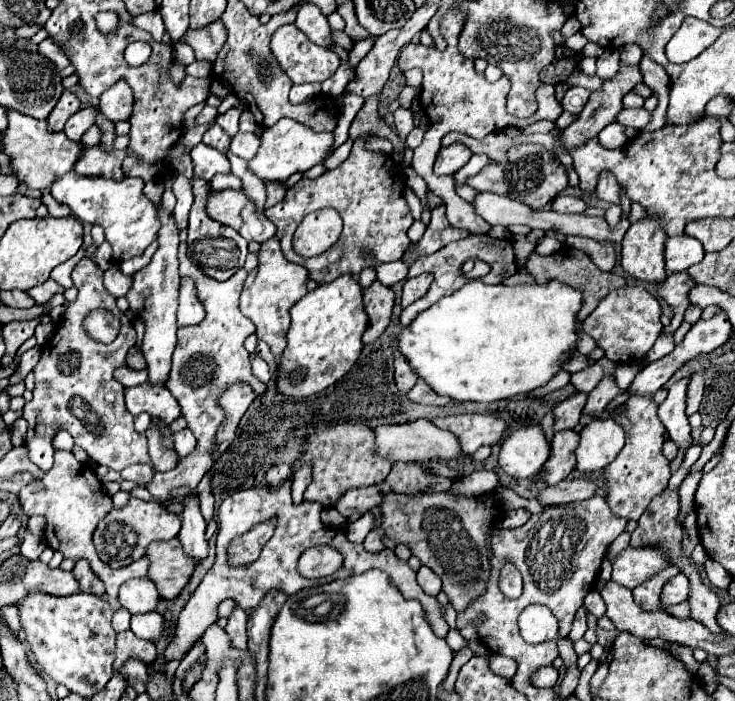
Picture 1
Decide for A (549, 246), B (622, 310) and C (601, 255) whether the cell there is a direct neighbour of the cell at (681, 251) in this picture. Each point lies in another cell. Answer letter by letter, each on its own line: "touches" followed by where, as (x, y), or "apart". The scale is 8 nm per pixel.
A: apart
B: apart
C: apart

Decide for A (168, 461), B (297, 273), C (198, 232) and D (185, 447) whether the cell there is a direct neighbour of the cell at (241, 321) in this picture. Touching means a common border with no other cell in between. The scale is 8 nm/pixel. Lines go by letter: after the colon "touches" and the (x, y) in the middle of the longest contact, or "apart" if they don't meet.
A: touches (170, 470)
B: touches (244, 313)
C: touches (202, 267)
D: touches (196, 443)

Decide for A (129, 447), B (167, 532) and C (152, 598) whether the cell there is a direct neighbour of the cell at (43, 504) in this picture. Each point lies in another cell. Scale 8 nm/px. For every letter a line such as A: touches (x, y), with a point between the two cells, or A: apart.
A: touches (52, 465)
B: touches (97, 552)
C: touches (128, 580)

